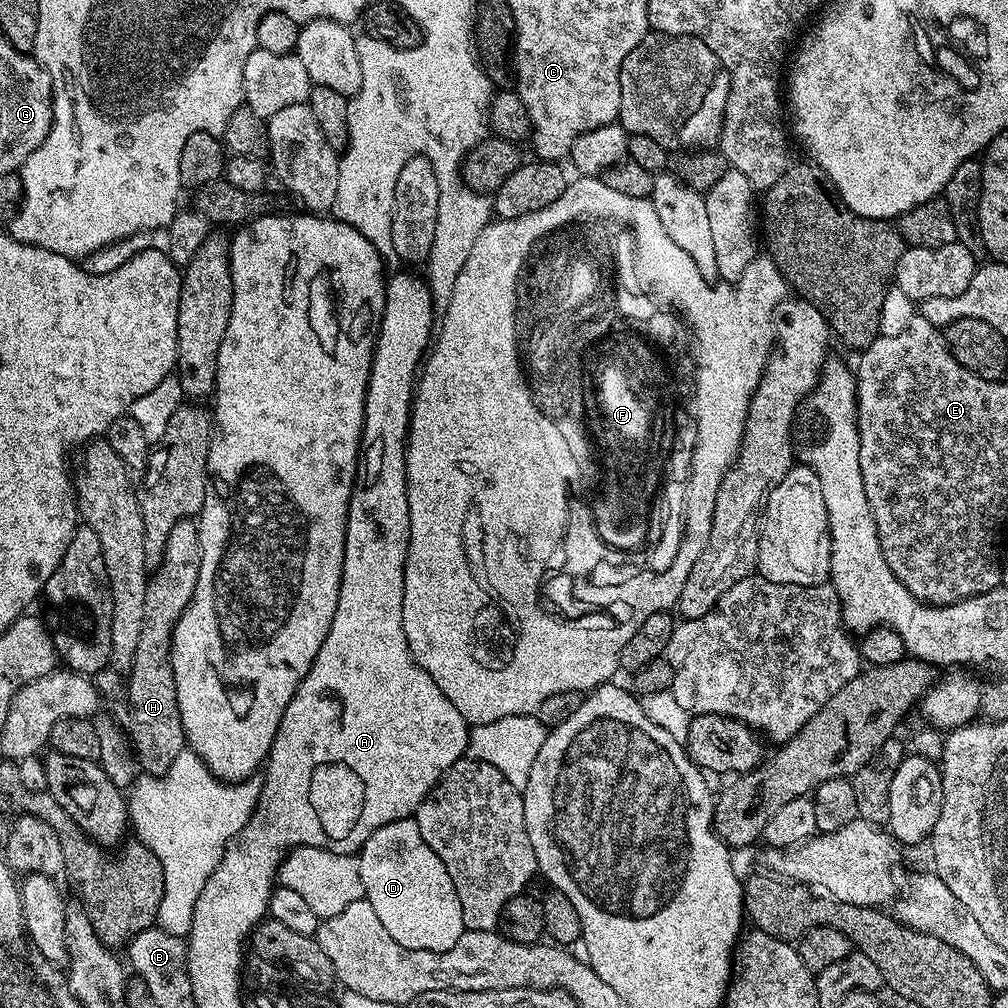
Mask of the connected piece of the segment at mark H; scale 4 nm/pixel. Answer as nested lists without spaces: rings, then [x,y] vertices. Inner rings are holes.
[[[189,518],[180,520],[174,526],[174,530],[170,530],[170,538],[166,538],[166,546],[164,552],[160,556],[160,563],[155,569],[154,575],[148,581],[148,589],[146,590],[146,614],[142,614],[142,635],[138,638],[138,650],[134,650],[132,655],[132,669],[126,673],[128,680],[128,720],[132,723],[131,745],[135,752],[135,757],[139,767],[143,769],[149,776],[162,776],[168,771],[170,762],[174,762],[174,758],[178,758],[178,754],[185,748],[186,741],[184,739],[184,731],[182,730],[182,718],[178,714],[178,694],[174,690],[174,670],[172,669],[172,631],[178,622],[178,618],[184,613],[184,608],[190,602],[190,598],[194,594],[194,590],[198,586],[198,574],[200,573],[200,529],[195,519]]]

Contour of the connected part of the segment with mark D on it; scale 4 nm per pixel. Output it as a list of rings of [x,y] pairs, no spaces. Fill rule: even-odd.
[[[413,817],[379,827],[363,844],[357,860],[364,897],[400,946],[440,953],[458,942],[465,931],[460,900],[444,863],[424,842]]]

